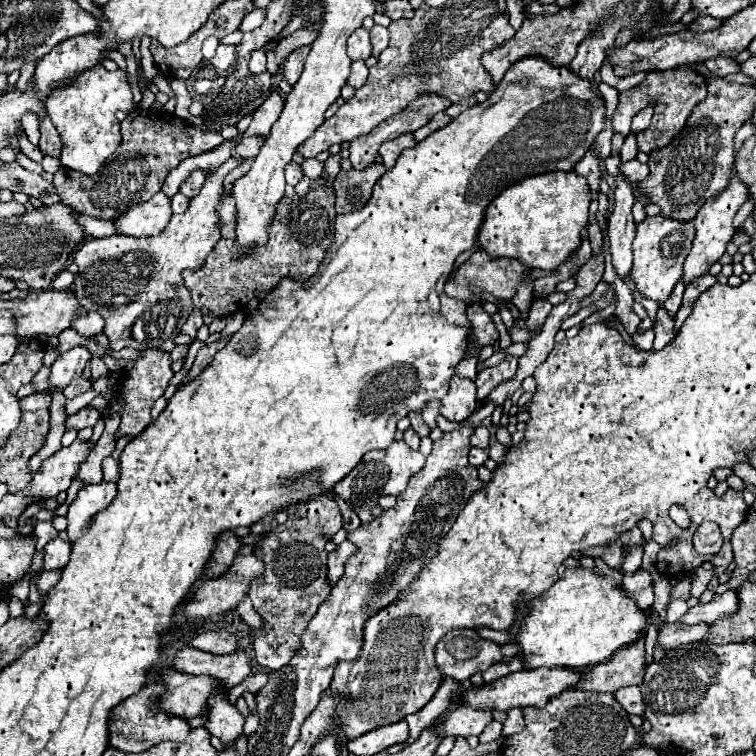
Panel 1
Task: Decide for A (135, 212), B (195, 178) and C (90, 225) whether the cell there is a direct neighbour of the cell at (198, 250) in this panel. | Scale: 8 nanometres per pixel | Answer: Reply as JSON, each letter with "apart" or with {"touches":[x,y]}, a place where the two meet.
{"A":{"touches":[147,236]},"B":{"touches":[201,188]},"C":{"touches":[103,237]}}

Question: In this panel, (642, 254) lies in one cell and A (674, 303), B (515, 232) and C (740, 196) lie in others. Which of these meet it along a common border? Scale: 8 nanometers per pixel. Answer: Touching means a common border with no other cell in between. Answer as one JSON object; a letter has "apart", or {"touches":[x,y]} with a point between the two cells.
{"A":{"touches":[671,292]},"B":"apart","C":{"touches":[689,250]}}

